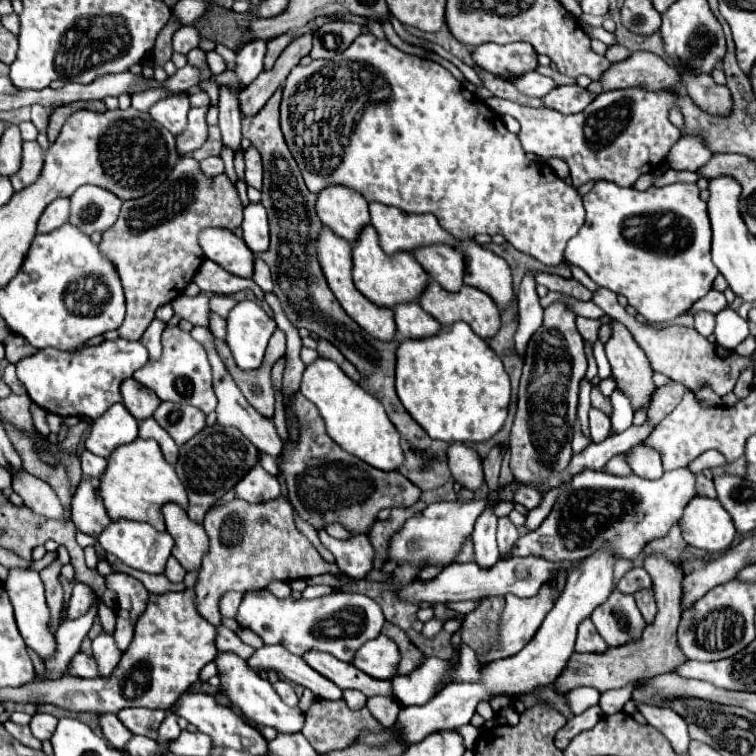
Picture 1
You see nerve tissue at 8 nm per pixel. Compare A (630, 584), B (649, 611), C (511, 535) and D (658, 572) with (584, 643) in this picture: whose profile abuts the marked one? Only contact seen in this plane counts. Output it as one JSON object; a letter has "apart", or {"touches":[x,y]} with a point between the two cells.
{"A":"apart","B":"apart","C":"apart","D":{"touches":[591,652]}}

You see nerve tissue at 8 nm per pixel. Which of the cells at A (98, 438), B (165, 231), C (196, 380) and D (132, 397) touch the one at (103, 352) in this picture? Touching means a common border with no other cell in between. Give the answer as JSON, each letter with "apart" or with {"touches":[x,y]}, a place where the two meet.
{"A":{"touches":[107,410]},"B":{"touches":[128,339]},"C":{"touches":[139,368]},"D":{"touches":[120,386]}}

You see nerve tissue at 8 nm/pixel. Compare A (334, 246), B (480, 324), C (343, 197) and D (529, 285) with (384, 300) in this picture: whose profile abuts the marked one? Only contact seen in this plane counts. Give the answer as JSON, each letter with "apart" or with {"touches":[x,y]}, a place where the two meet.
{"A":{"touches":[359,290]},"B":{"touches":[423,291]},"C":{"touches":[361,231]},"D":"apart"}

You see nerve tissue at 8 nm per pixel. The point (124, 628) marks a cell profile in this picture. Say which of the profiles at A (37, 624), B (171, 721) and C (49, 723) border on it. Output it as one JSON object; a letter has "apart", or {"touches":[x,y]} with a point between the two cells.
{"A":"apart","B":"apart","C":"apart"}

